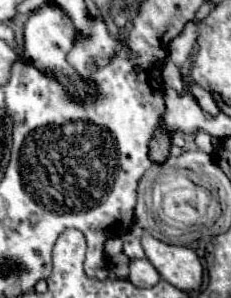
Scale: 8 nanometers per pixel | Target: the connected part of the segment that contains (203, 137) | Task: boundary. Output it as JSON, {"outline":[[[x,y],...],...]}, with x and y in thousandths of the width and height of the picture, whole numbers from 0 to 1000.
{"outline":[[[853,440],[844,446],[844,487],[853,487],[853,500],[870,500],[887,513],[913,513],[922,507],[922,460],[887,440]]]}

